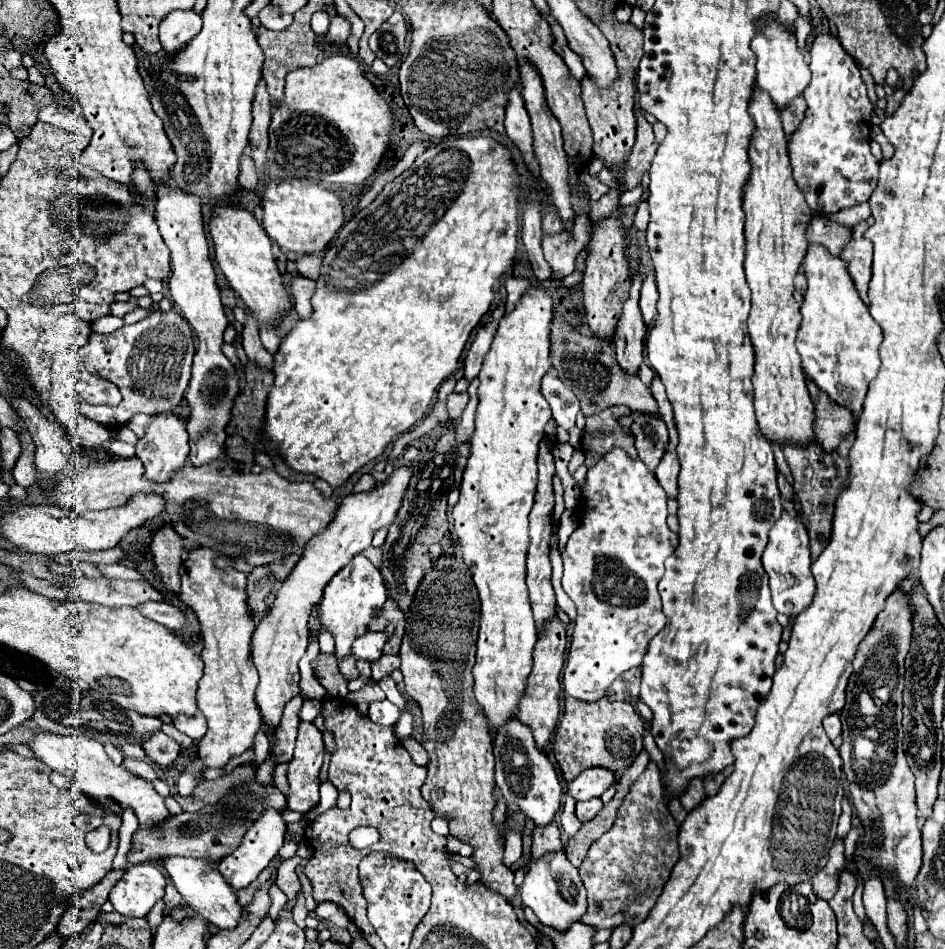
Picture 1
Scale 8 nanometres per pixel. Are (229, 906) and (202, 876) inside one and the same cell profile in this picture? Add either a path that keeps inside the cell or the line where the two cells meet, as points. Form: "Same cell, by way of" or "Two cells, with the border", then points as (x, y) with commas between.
Same cell, by way of (218, 891)

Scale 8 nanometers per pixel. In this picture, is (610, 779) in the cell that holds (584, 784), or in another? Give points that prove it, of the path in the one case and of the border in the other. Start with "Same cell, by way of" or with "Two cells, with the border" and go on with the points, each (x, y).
Same cell, by way of (597, 785)

